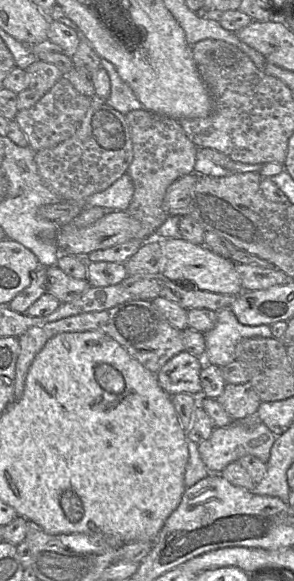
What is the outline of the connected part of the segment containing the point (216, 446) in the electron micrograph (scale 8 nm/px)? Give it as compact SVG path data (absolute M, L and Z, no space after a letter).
M239 420L227 427L215 427L211 436L198 444L200 457L210 473L221 473L224 468L238 461L245 455L253 455L267 463L276 435L262 422L252 420Z

